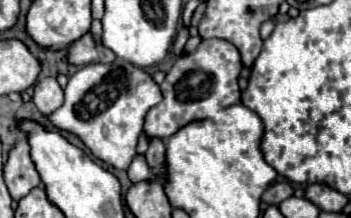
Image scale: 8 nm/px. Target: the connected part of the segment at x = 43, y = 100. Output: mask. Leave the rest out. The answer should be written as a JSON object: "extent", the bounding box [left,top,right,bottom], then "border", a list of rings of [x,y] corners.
{"extent":[32,78,64,114],"border":[[[56,78],[38,80],[36,86],[34,86],[32,102],[36,104],[36,108],[42,114],[52,114],[54,110],[58,110],[64,102],[64,92],[62,92],[60,84],[56,82]]]}

